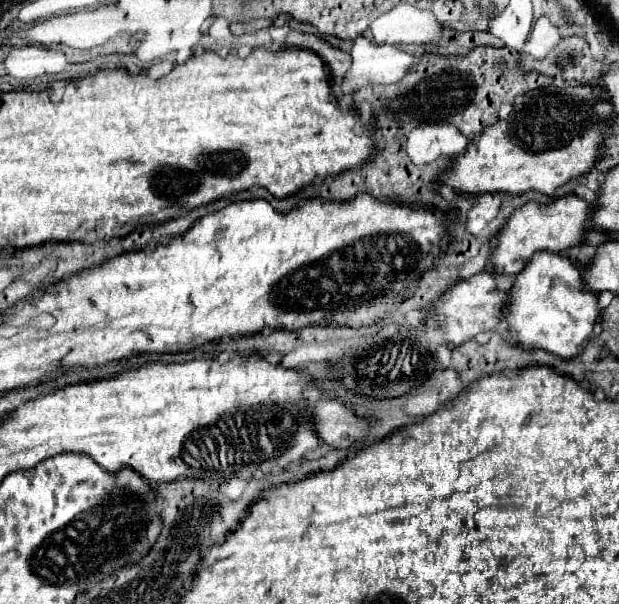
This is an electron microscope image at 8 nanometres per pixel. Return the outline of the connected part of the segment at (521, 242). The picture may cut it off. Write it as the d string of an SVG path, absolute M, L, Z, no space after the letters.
M573 193L553 201L551 205L527 203L525 207L517 209L507 221L507 225L499 231L499 245L489 259L493 265L493 271L499 275L517 275L521 269L525 269L525 265L531 261L531 257L537 251L561 253L565 249L571 249L583 243L591 215L593 215L593 205L579 199Z

